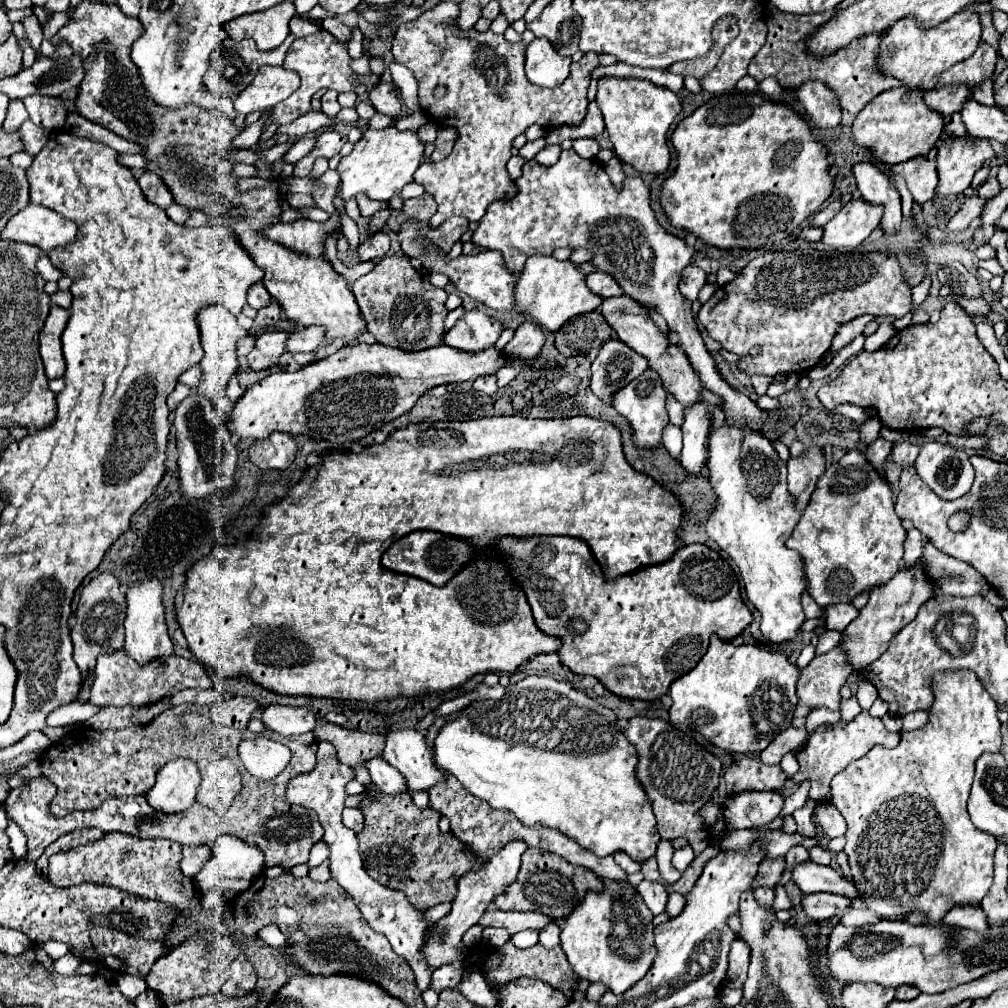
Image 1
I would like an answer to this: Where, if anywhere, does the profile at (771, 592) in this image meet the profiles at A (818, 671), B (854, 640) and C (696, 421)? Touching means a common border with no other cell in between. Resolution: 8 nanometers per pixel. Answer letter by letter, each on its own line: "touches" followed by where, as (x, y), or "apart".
A: apart
B: apart
C: touches (706, 457)

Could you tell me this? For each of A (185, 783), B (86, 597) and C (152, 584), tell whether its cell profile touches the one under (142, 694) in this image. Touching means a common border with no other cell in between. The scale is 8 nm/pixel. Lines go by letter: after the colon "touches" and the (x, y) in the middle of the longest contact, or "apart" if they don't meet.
A: apart
B: touches (103, 652)
C: touches (144, 663)

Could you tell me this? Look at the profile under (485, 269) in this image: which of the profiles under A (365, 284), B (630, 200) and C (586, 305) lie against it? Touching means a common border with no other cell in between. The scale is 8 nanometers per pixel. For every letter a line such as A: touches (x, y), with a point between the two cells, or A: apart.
A: touches (423, 265)
B: touches (503, 261)
C: touches (512, 293)

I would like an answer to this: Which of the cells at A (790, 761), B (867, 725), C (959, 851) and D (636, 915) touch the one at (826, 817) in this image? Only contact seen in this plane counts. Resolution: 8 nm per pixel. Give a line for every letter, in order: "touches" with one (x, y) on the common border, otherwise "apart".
A: apart
B: touches (823, 800)
C: touches (841, 815)
D: apart

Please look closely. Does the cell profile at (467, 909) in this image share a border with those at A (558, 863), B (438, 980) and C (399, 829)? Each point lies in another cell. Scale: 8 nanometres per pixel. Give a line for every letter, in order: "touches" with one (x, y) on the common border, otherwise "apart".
A: touches (513, 878)
B: touches (447, 964)
C: touches (456, 884)

